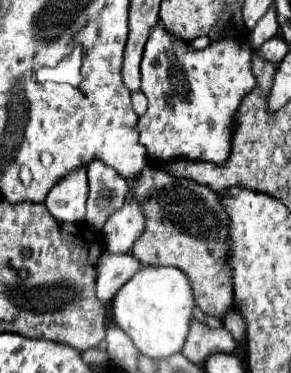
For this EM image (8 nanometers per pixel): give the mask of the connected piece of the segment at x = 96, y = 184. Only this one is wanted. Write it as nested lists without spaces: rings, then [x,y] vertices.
[[[91,161],[87,165],[89,179],[89,199],[87,199],[87,225],[99,231],[105,219],[121,209],[129,193],[129,183],[109,165],[101,161]]]

